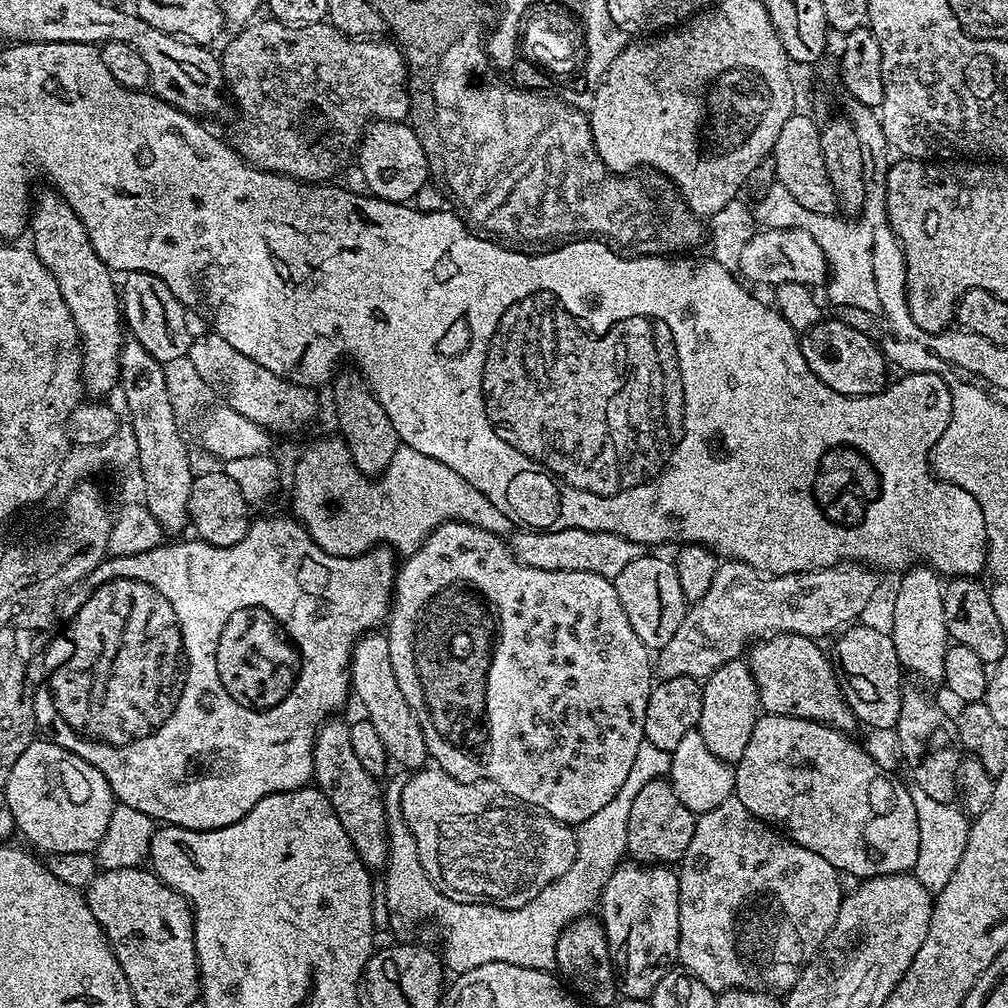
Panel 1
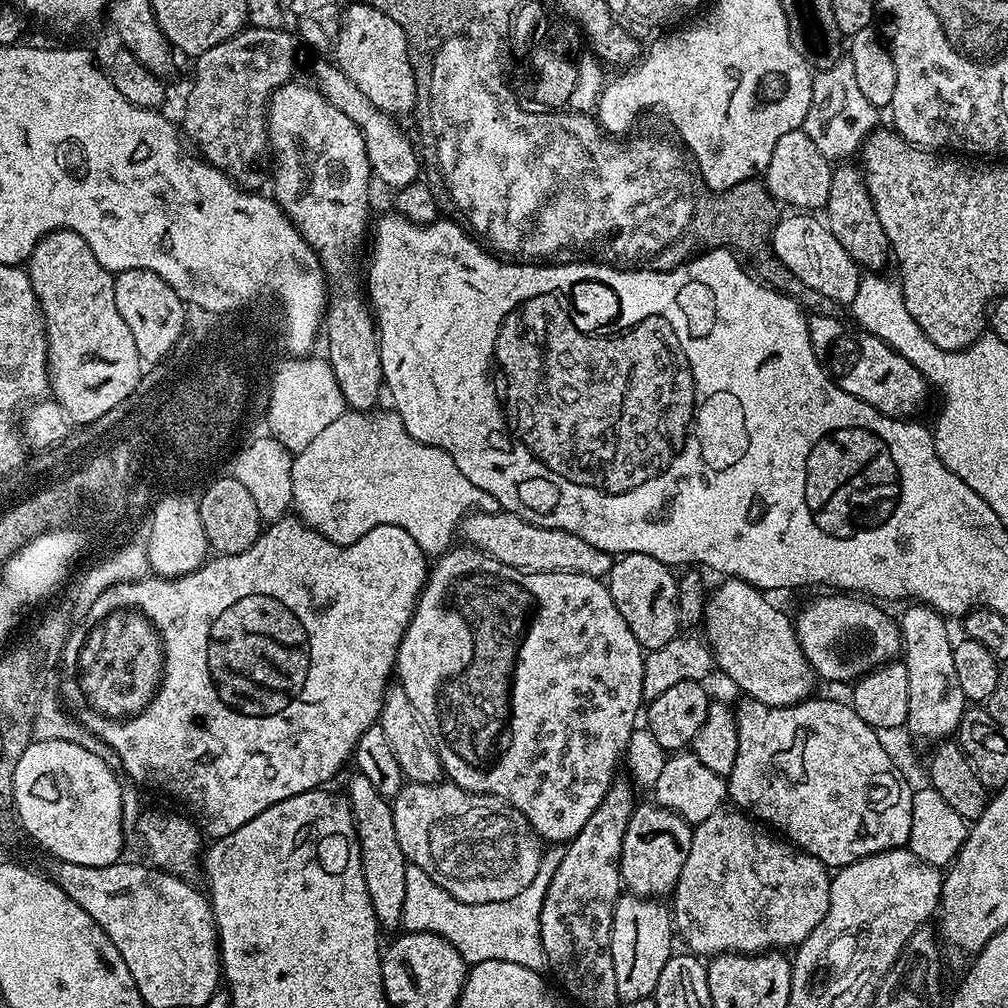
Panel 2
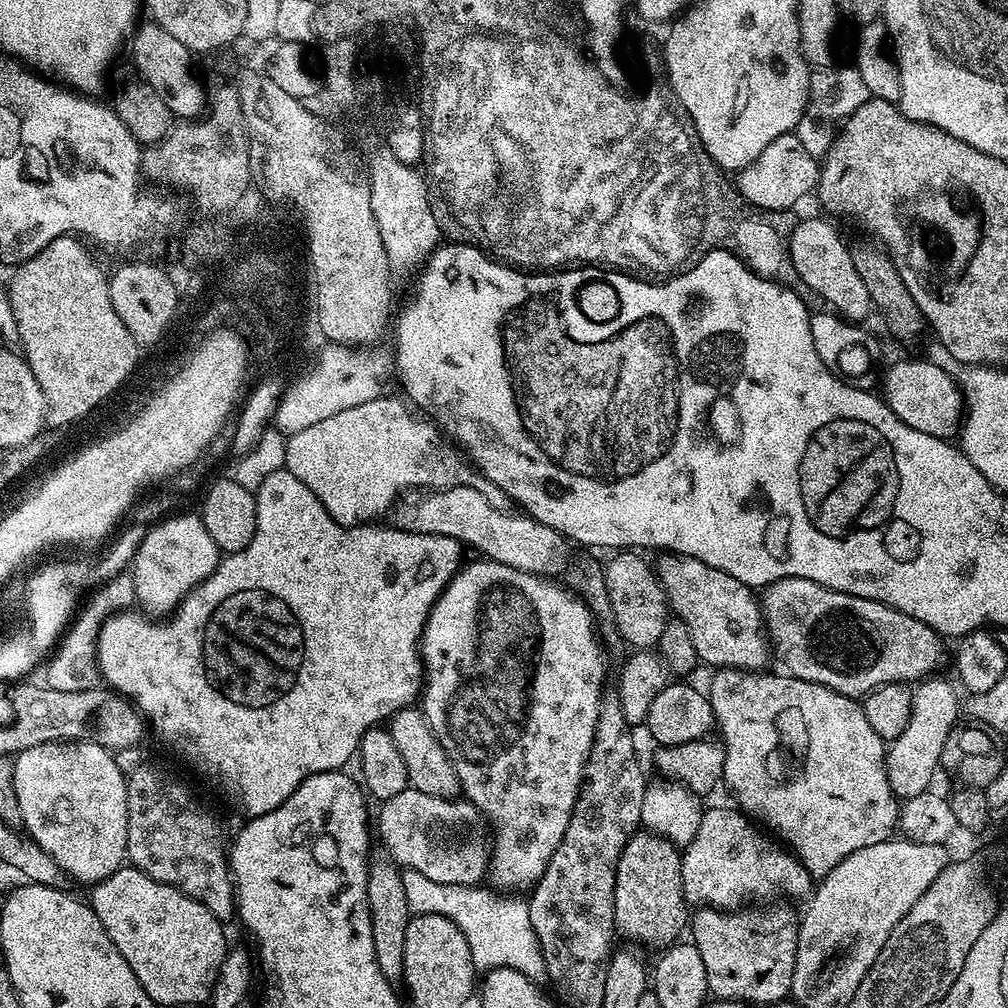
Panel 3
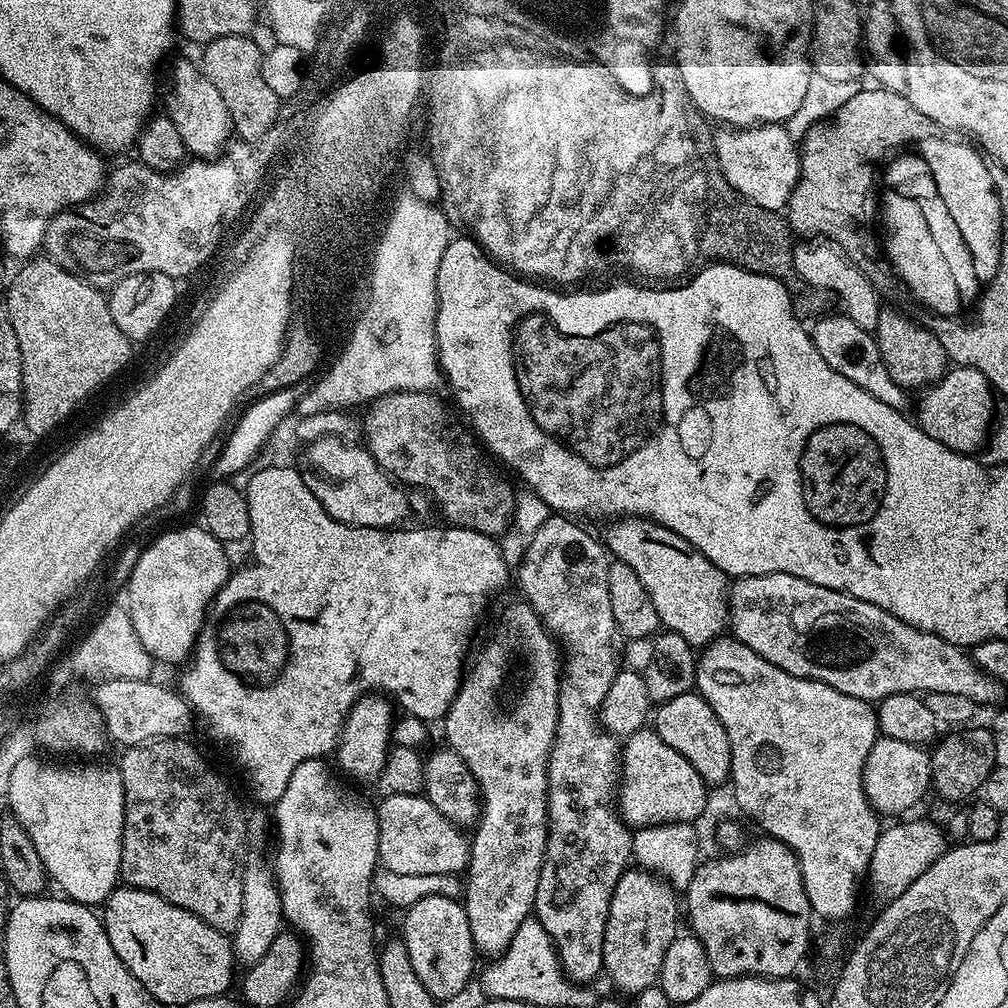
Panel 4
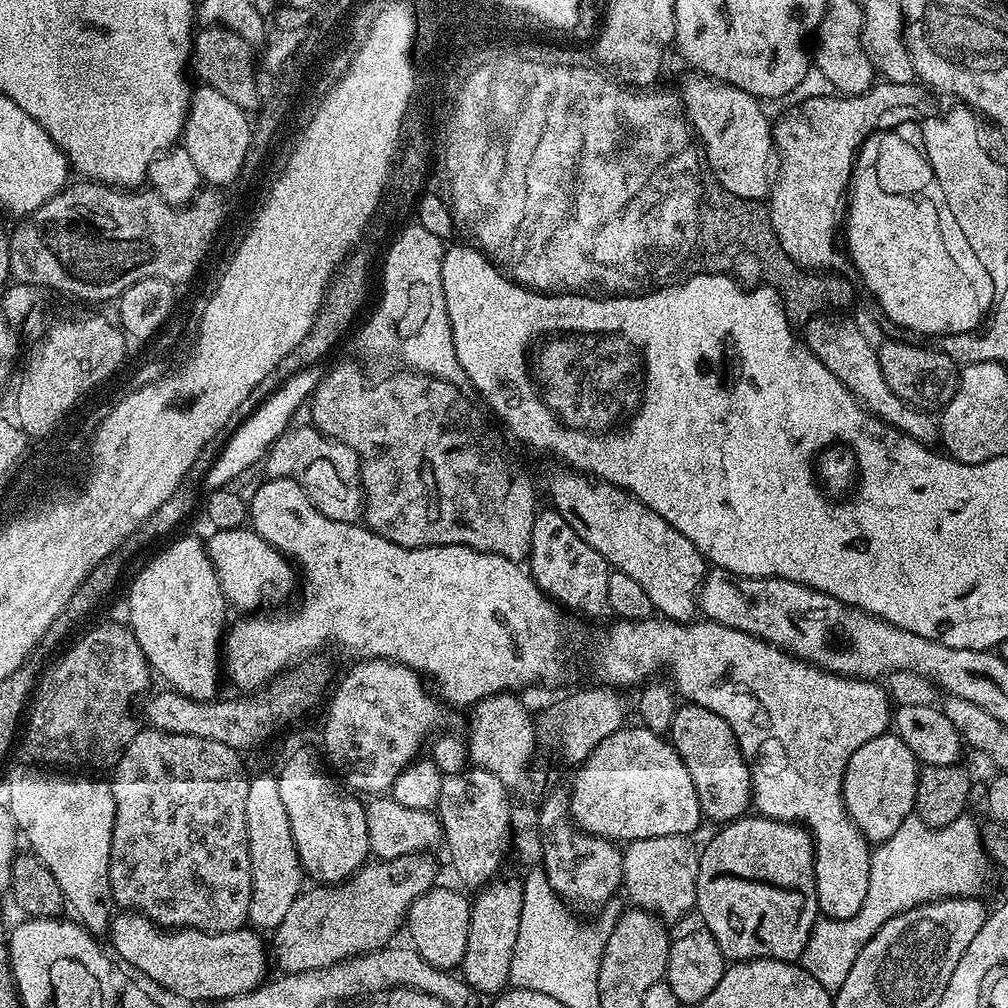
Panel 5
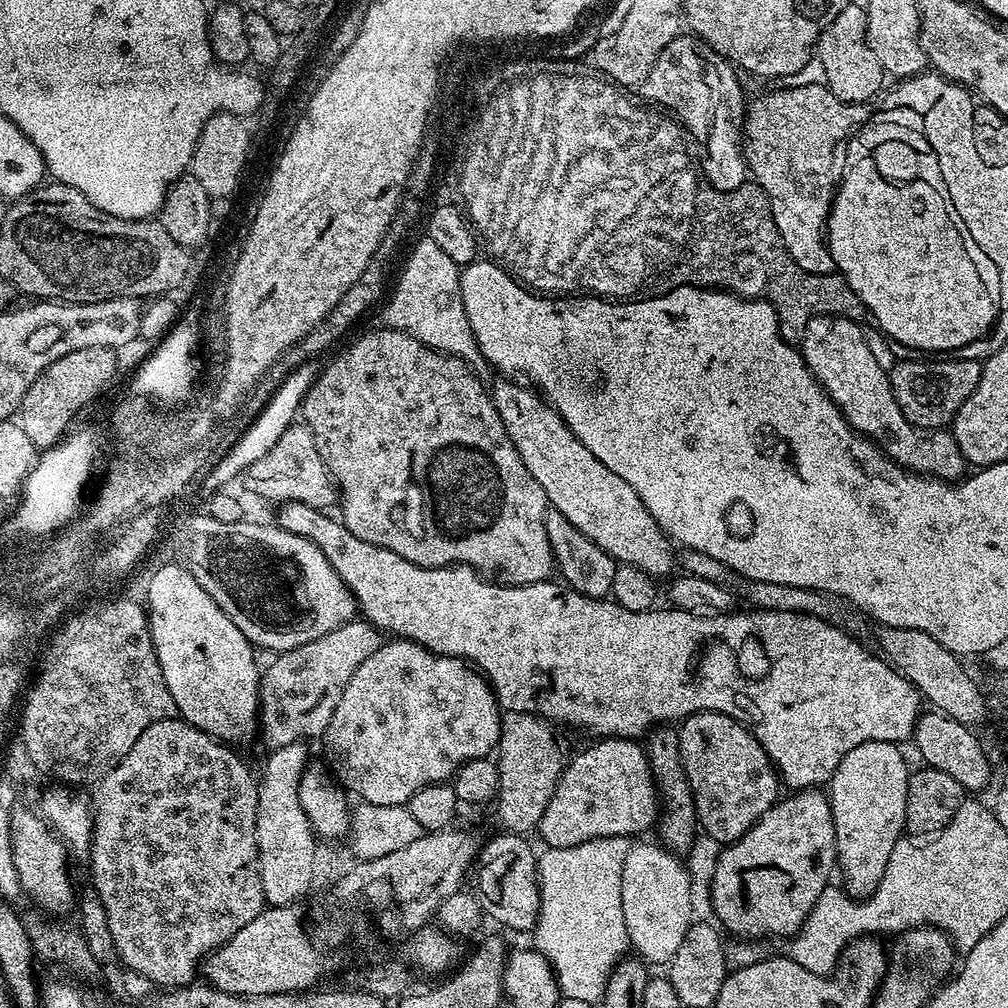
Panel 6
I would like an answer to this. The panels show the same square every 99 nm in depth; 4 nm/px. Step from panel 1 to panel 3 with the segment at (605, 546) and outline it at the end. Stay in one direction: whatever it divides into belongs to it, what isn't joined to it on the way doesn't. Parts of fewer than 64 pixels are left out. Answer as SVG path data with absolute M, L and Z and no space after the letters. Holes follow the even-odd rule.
M455 484L453 488L404 494L391 509L391 523L403 532L429 532L454 538L462 546L468 547L469 544L481 557L502 566L514 566L514 570L556 576L556 573L563 573L567 569L570 544L563 534L527 514L515 516L512 512L503 512L495 508L484 495L481 489L461 484Z

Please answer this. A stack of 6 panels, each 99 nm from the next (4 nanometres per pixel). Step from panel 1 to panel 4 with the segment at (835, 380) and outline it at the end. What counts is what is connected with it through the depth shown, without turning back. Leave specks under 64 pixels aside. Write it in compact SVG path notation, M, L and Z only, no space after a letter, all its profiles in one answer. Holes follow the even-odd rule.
M949 367L943 378L921 396L924 397L920 400L918 423L923 432L930 434L930 438L942 442L942 446L950 446L950 450L965 454L979 453L979 448L981 451L987 445L998 412L997 397L988 379L978 370Z

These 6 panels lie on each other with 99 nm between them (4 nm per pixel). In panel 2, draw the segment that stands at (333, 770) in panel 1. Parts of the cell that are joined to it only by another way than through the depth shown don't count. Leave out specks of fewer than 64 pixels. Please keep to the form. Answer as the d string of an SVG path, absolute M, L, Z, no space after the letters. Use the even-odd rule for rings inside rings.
M359 774L348 780L346 799L352 811L356 841L362 862L362 878L366 878L366 894L370 894L370 906L381 929L401 927L402 902L406 902L406 870L408 859L398 846L398 833L394 830L392 805L370 786L370 781Z

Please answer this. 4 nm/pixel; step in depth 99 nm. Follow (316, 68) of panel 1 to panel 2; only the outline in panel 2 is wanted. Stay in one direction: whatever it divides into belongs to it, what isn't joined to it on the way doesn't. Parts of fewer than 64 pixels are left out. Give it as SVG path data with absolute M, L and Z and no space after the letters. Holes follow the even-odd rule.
M253 26L245 27L244 31L234 34L230 38L226 38L226 42L218 42L218 46L210 46L210 50L206 50L201 56L195 57L194 64L196 64L196 81L192 84L192 93L188 96L188 105L184 108L184 128L182 124L182 132L186 137L187 143L193 144L195 151L199 153L203 159L207 160L208 163L214 165L216 168L220 168L222 171L228 173L233 180L236 181L237 185L241 188L247 188L249 190L259 189L260 183L265 183L266 172L260 167L264 164L264 156L269 155L270 143L268 133L268 102L272 99L273 92L277 88L280 88L284 84L289 83L293 79L292 76L296 72L296 42L298 44L297 37L290 33L284 32L283 27L266 26L266 28L252 28Z

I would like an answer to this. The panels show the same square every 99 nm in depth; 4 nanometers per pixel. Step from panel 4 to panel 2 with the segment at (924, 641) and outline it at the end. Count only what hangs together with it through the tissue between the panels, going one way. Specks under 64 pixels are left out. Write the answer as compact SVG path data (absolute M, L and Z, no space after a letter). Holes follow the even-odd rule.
M824 594L817 600L812 600L800 613L795 613L794 625L796 637L802 646L802 654L806 662L810 662L812 671L821 681L824 680L848 680L855 682L867 672L873 672L875 668L881 668L883 664L895 661L902 652L900 639L900 625L883 612L879 603L868 598L861 598L856 594Z

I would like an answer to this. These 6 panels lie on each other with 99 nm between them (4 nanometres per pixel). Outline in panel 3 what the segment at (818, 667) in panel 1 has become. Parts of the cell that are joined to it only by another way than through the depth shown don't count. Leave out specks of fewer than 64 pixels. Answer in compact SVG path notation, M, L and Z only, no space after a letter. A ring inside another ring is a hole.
M657 556L660 557L654 560L656 577L668 599L671 615L690 628L699 663L709 664L712 670L742 668L746 672L759 672L767 669L770 645L757 593L738 582L738 578L730 578L730 574L706 566L706 562L693 556Z

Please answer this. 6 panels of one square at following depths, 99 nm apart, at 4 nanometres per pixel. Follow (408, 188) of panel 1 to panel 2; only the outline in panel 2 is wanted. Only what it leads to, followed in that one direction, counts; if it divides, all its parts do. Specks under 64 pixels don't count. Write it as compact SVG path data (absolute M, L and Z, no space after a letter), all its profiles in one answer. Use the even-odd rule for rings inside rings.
M324 60L318 61L314 84L331 104L338 106L338 110L342 110L342 114L352 117L358 126L358 130L366 142L366 154L372 167L373 177L377 181L380 179L384 184L396 184L395 186L417 183L422 172L422 160L418 155L417 145L413 141L413 145L408 141L407 134L395 124L397 121L391 115L374 106L335 63L327 64Z

